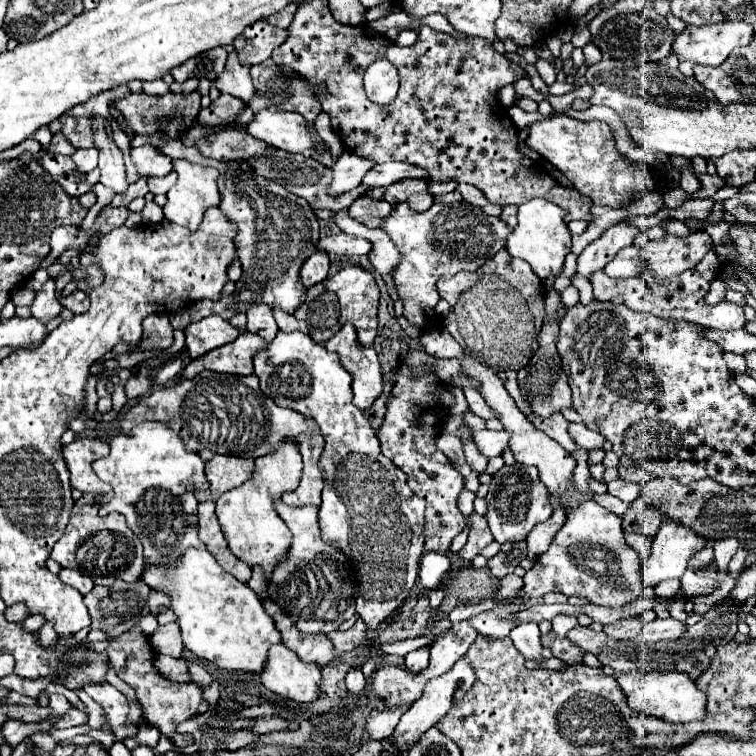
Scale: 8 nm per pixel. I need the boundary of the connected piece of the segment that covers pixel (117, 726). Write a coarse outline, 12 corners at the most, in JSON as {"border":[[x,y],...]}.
{"border":[[111,683],[83,687],[105,711],[117,739],[133,737],[137,727],[125,725],[129,705]]}

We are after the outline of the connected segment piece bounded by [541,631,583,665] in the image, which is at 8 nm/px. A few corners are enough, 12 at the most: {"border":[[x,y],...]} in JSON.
{"border":[[553,631],[541,637],[543,647],[567,665],[581,663],[581,649]]}

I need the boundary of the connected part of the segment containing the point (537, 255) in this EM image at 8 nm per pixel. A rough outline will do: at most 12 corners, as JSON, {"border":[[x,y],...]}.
{"border":[[545,199],[517,211],[511,257],[541,279],[557,275],[571,249],[565,211]]}

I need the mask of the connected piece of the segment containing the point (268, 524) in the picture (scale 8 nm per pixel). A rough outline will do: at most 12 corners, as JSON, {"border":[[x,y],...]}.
{"border":[[283,439],[217,499],[227,545],[267,579],[291,541],[273,509],[299,485],[299,445]]}

